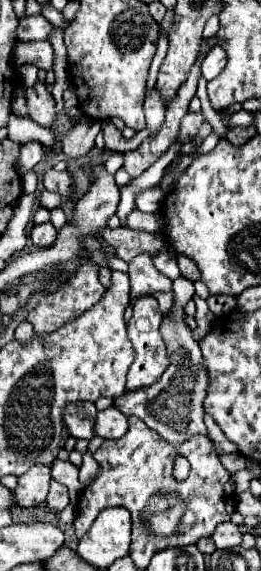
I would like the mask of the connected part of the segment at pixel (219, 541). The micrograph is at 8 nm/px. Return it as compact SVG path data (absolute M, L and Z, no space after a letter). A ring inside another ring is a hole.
M223 522L215 528L211 540L215 542L215 546L219 550L229 550L241 544L241 532L237 530L237 526L233 522Z

